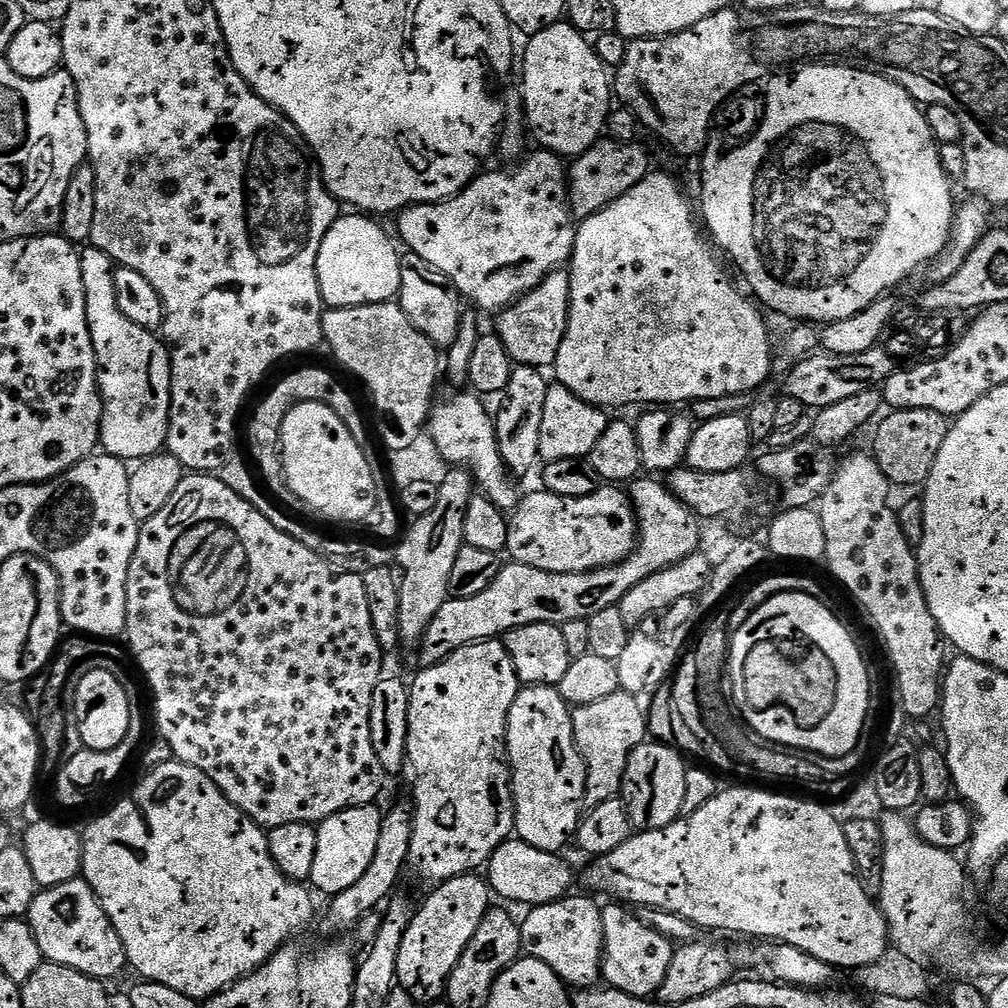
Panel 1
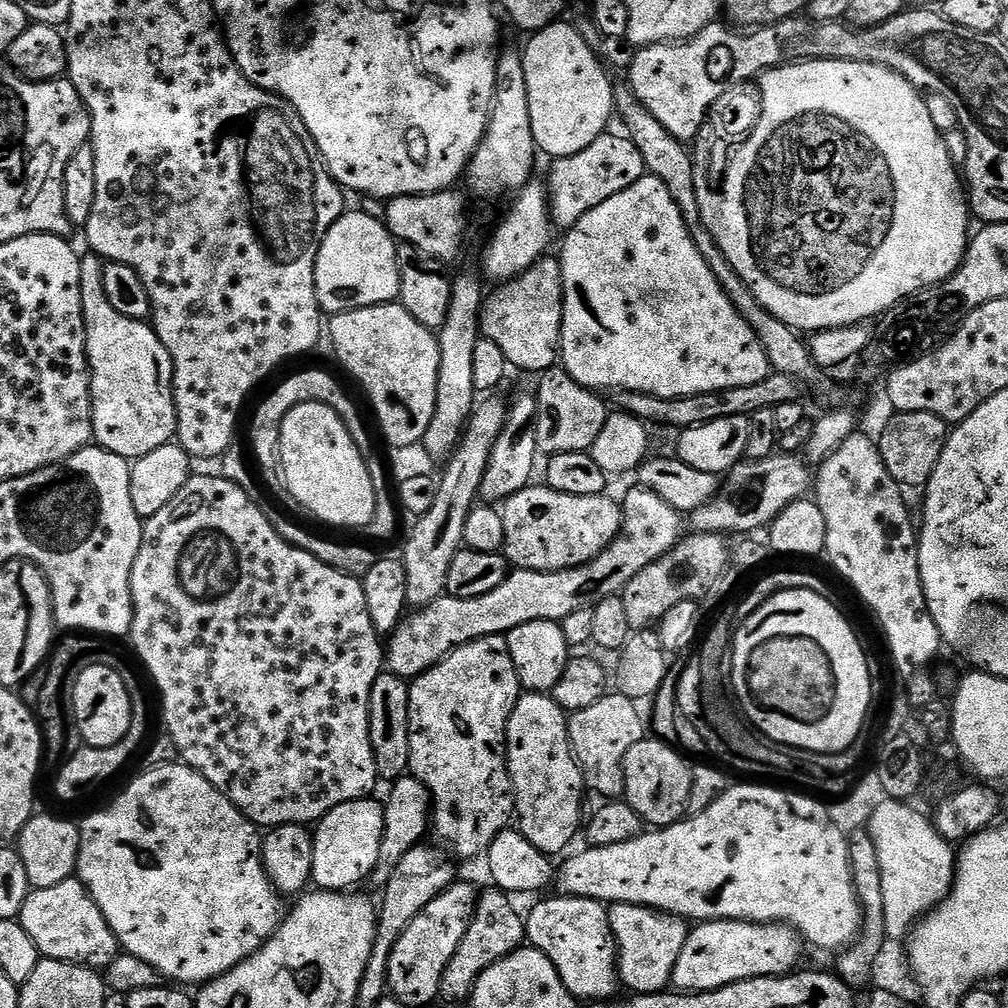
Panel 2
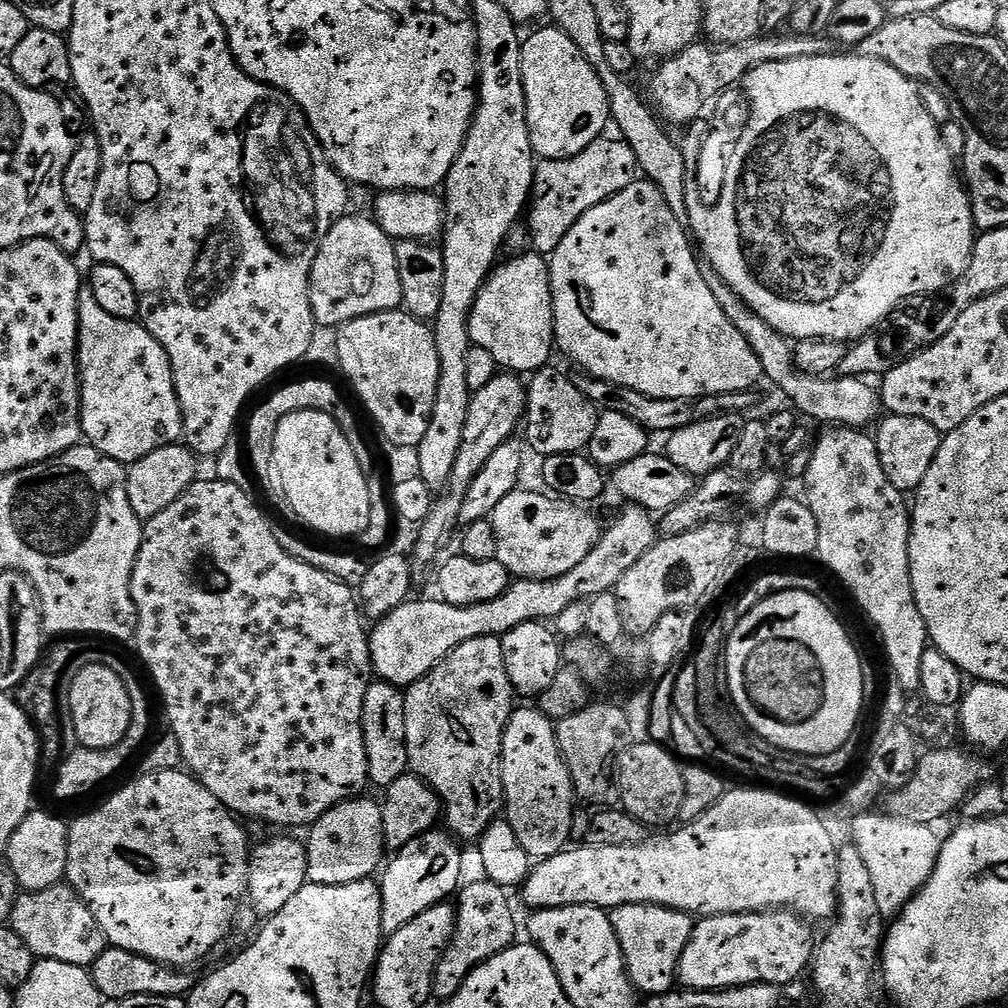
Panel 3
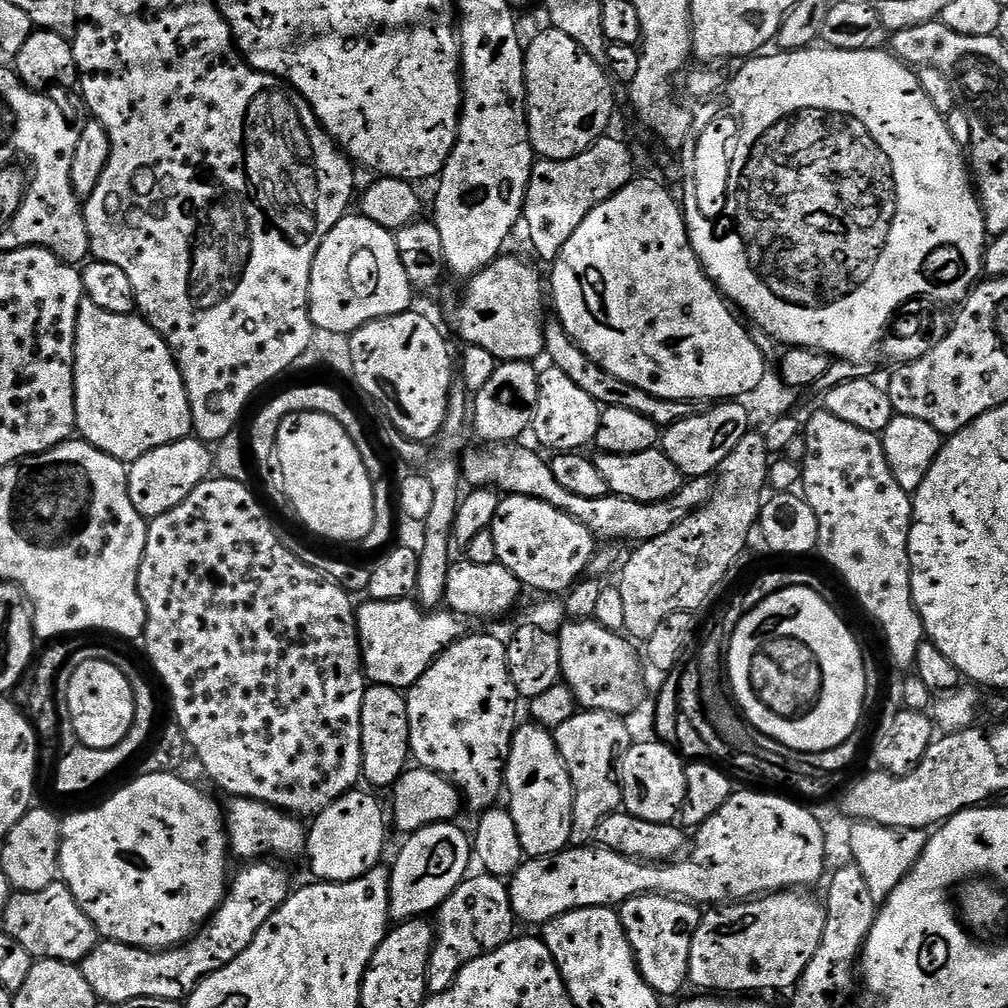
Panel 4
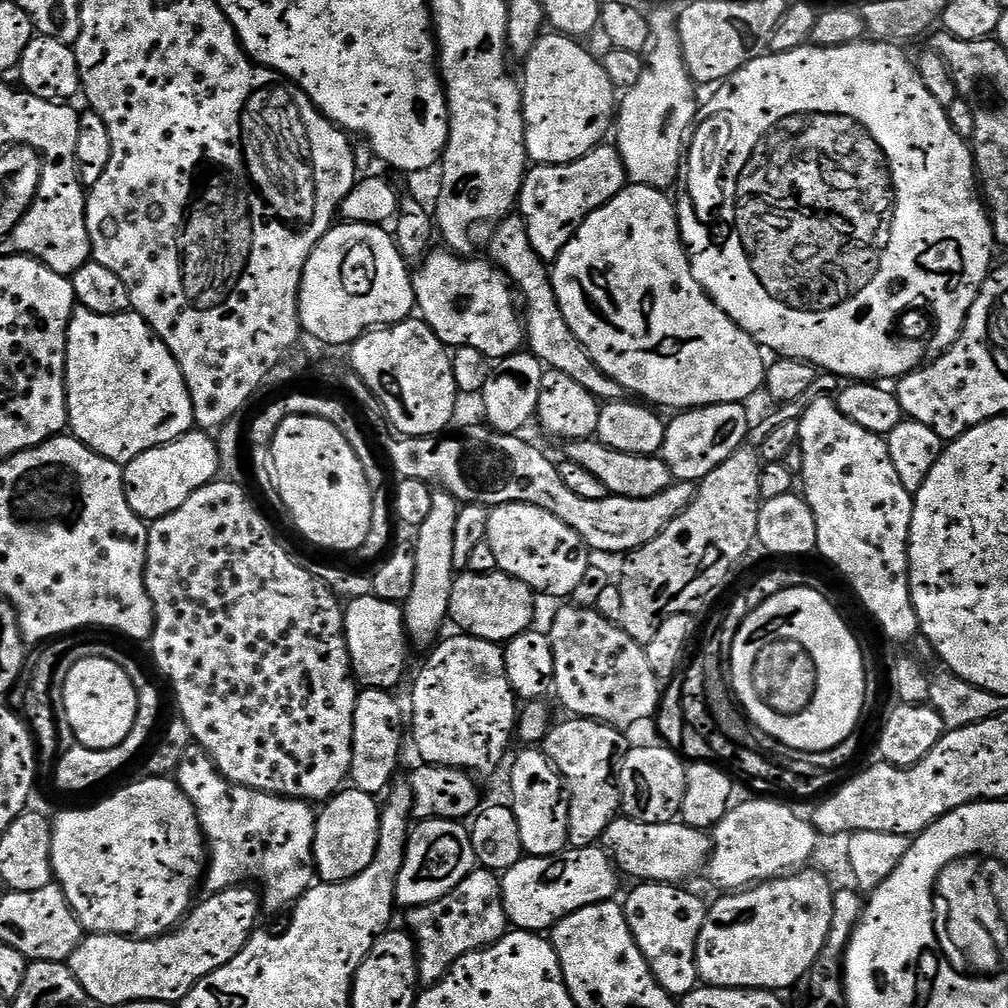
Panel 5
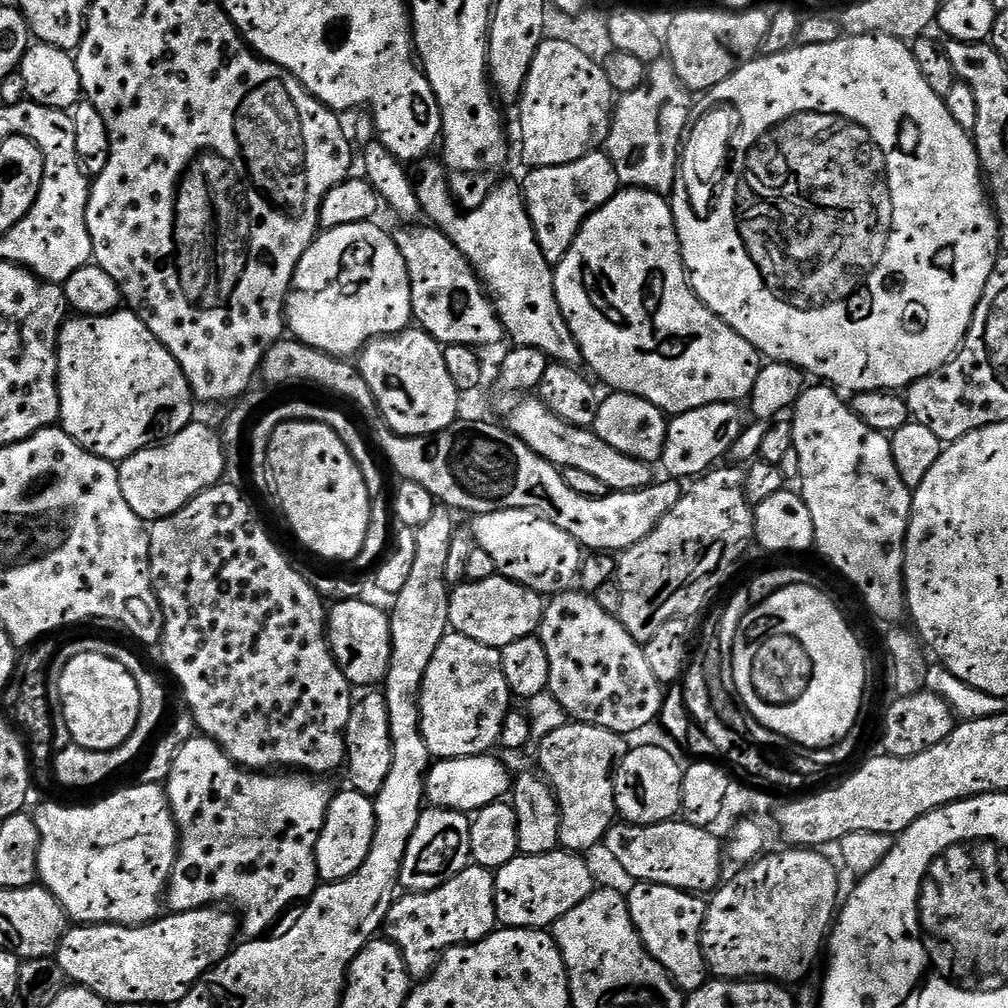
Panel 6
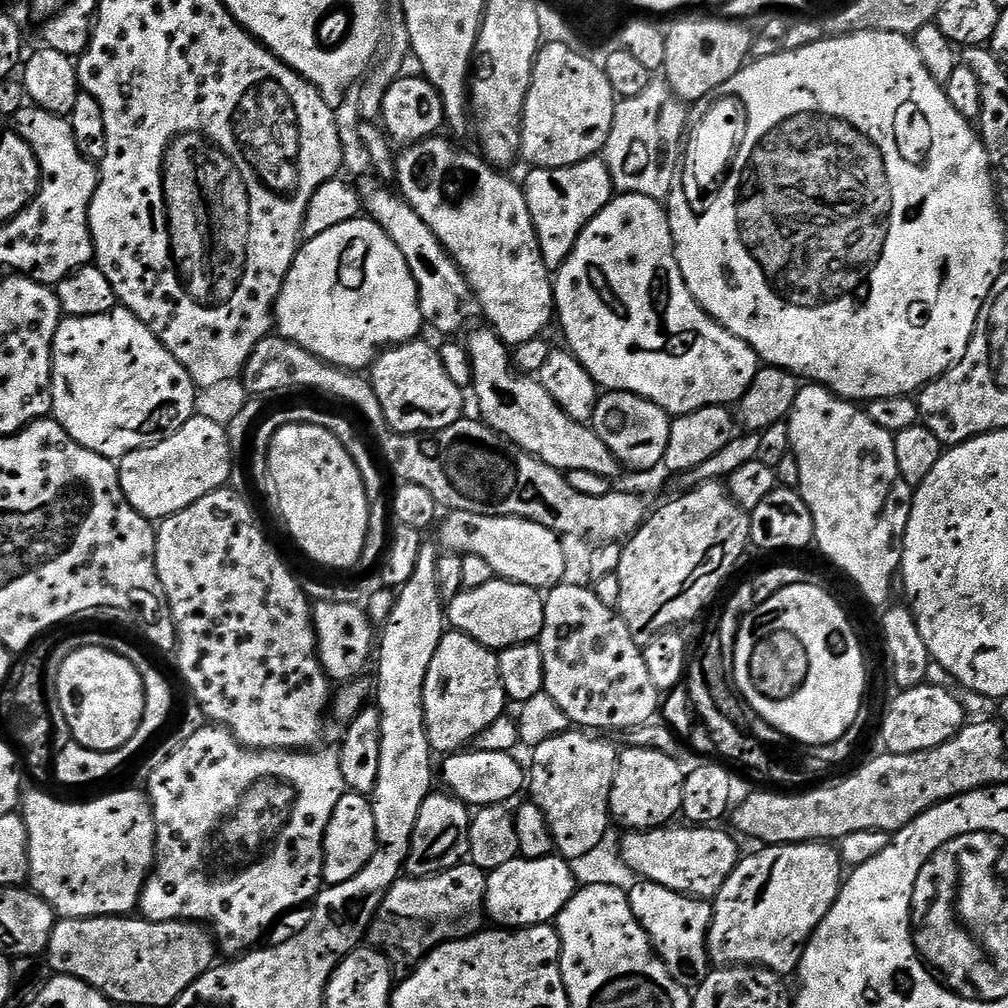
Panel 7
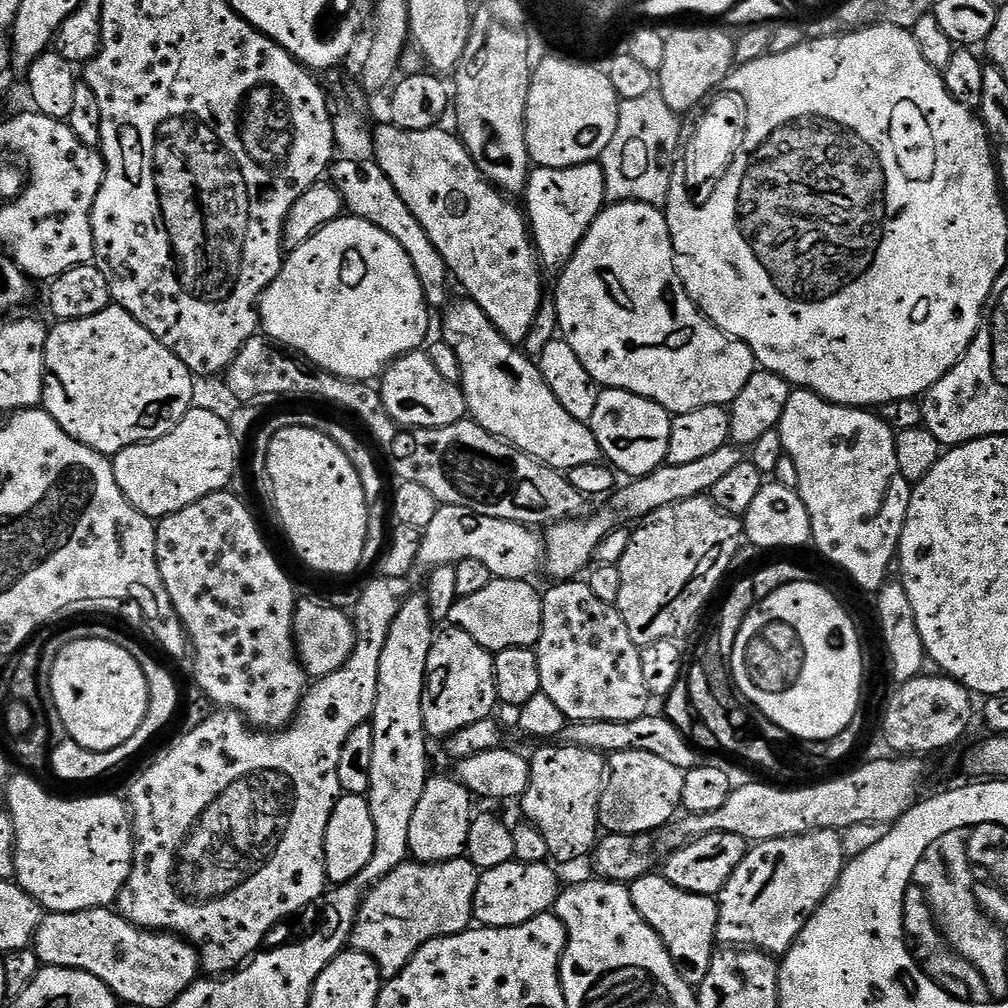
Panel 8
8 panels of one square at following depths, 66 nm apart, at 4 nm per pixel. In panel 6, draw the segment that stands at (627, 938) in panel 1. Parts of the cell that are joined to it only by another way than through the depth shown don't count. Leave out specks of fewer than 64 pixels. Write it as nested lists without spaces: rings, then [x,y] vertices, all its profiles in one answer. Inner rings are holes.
[[[636,882],[631,885],[632,889],[627,889],[626,899],[628,902],[628,909],[630,910],[630,918],[634,922],[634,926],[638,930],[640,935],[640,941],[644,944],[644,948],[654,958],[654,962],[658,962],[662,966],[662,970],[668,972],[668,976],[675,982],[677,988],[681,993],[690,994],[694,990],[698,990],[703,984],[707,984],[710,979],[710,973],[708,970],[708,963],[704,961],[704,955],[702,954],[702,930],[704,929],[704,915],[708,913],[708,905],[703,899],[695,892],[683,892],[678,890],[674,886],[662,886],[661,884],[646,884],[643,882]]]

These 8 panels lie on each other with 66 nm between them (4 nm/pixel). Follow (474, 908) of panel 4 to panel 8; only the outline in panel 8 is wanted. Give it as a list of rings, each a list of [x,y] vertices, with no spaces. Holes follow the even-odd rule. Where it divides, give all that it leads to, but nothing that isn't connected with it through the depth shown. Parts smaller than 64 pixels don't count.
[[[467,858],[447,860],[437,864],[419,862],[399,864],[394,870],[390,870],[386,878],[382,878],[368,889],[364,901],[360,903],[356,924],[352,928],[351,947],[357,952],[374,958],[374,962],[380,968],[381,977],[397,976],[410,962],[410,958],[414,958],[414,954],[418,954],[418,950],[426,946],[426,942],[468,931],[474,920],[472,907],[480,874],[481,869]]]

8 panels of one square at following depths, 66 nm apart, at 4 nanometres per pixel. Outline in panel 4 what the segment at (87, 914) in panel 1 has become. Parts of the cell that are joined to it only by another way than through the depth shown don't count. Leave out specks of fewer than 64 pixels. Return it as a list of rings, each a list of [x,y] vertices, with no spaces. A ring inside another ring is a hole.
[[[57,882],[41,892],[16,892],[6,906],[2,930],[10,934],[36,960],[61,960],[79,965],[96,949],[98,933],[94,922],[86,918],[82,906],[68,892],[67,886]]]

